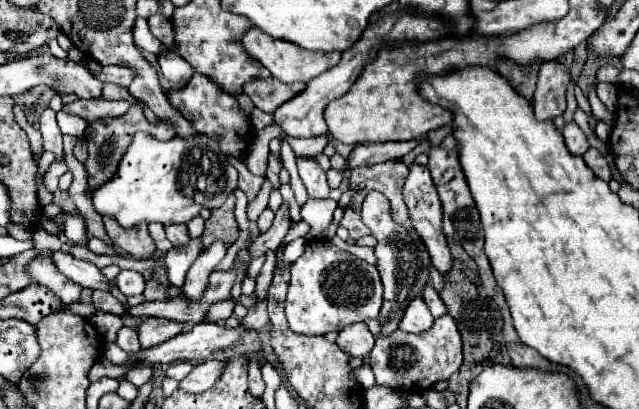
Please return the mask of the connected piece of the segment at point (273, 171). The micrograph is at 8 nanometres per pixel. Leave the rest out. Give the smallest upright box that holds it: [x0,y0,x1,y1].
[267,153,283,187]

